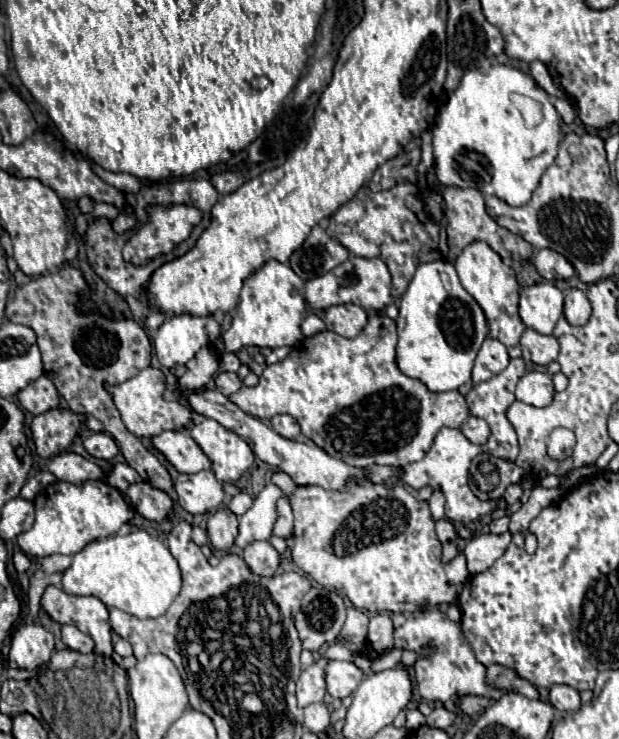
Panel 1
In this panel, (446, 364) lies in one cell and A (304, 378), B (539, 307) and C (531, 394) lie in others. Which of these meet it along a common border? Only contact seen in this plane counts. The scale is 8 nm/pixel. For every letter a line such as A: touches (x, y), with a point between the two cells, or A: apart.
A: touches (413, 377)
B: apart
C: apart

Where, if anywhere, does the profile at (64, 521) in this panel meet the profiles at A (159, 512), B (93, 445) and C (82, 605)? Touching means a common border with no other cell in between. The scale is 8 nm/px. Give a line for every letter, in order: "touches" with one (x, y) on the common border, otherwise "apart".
A: touches (129, 504)
B: apart
C: apart

